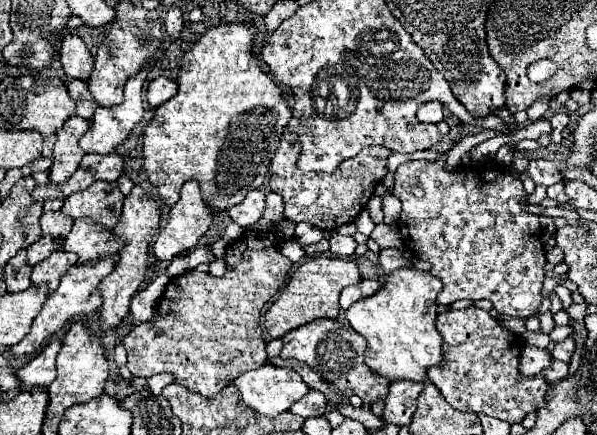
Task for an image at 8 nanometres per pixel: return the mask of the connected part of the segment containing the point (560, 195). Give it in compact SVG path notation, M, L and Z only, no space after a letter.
M561 183L551 185L551 187L547 189L547 197L549 197L549 199L553 199L553 201L557 201L559 205L563 205L563 203L567 203L567 201L569 201L569 199L567 199L567 195L565 195L565 191L563 191L563 185L561 185Z

